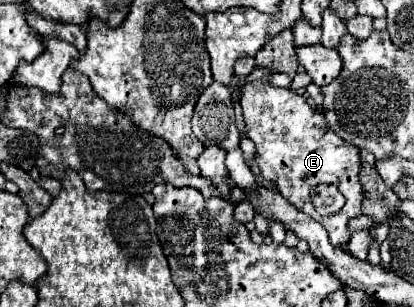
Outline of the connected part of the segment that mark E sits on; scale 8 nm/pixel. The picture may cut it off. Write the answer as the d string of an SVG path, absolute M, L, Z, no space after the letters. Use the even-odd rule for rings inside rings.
M265 80L249 82L241 88L241 108L243 120L247 128L247 136L255 144L257 162L261 168L261 176L265 180L273 180L285 200L289 200L297 210L313 216L327 232L333 244L341 246L349 242L347 222L361 214L361 158L359 148L341 140L325 116L317 112L313 106L305 102L303 96L289 88L275 88ZM317 184L335 184L339 192L345 196L345 206L333 216L317 214L311 202L311 190Z

